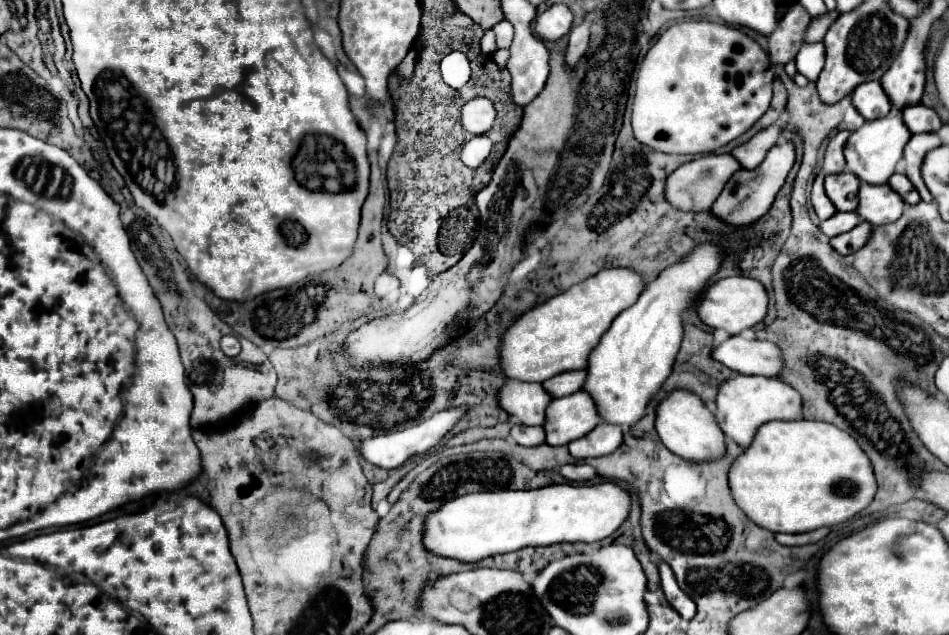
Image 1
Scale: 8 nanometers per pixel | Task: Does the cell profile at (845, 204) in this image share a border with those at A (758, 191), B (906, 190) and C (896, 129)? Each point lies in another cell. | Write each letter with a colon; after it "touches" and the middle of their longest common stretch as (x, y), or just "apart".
A: apart
B: apart
C: touches (854, 174)

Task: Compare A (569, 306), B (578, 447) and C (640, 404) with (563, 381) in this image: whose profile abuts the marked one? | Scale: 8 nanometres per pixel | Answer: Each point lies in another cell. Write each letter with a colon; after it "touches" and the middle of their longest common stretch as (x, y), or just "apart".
A: touches (562, 373)
B: apart
C: touches (583, 380)

